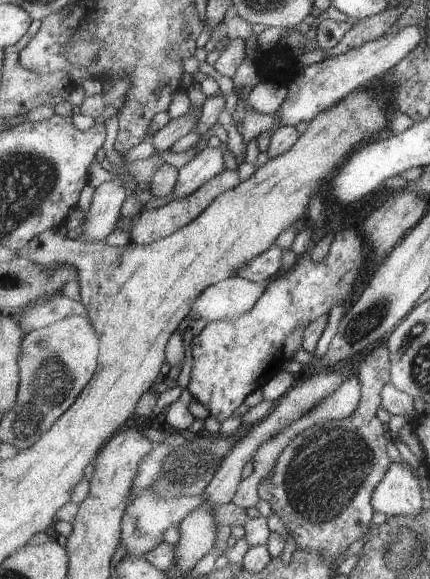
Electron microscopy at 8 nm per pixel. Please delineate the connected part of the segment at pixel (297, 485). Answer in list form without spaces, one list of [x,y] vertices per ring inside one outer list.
[[[385,341],[372,347],[357,362],[362,380],[362,399],[355,413],[343,420],[319,422],[296,436],[279,455],[269,478],[265,478],[258,488],[260,497],[270,504],[272,513],[282,520],[295,540],[297,549],[315,550],[323,558],[335,560],[342,560],[343,552],[356,540],[365,538],[374,526],[372,498],[393,464],[391,458],[387,457],[387,443],[392,436],[377,416],[377,410],[381,408],[383,388],[391,383],[392,375],[390,352]]]

